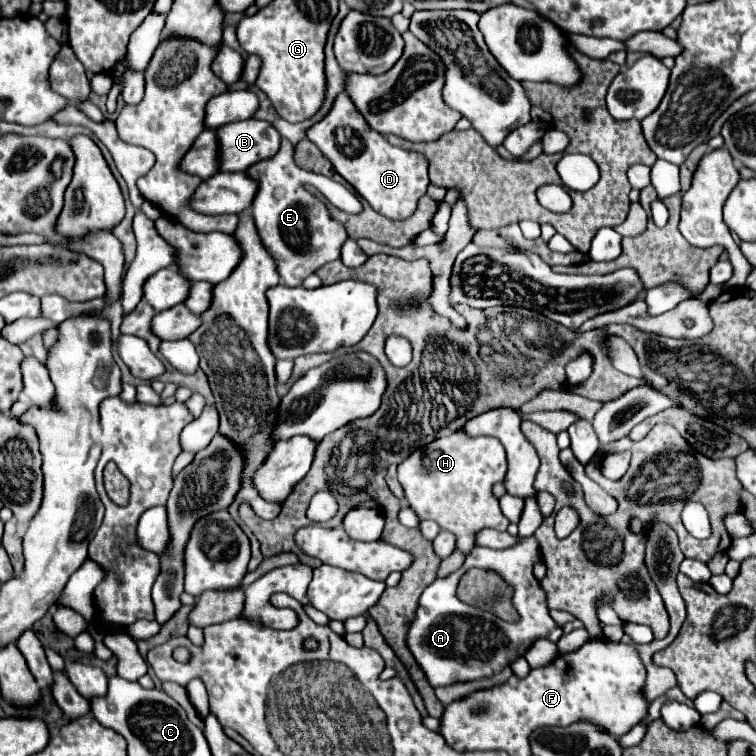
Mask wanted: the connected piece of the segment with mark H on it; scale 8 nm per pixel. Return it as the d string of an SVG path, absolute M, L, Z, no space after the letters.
M462 430L412 452L398 466L398 480L406 492L408 504L416 510L420 520L436 520L442 530L452 530L458 540L456 546L464 554L474 548L472 536L476 536L480 528L508 528L510 522L492 496L492 486L504 480L504 476L506 454L500 440L488 436L470 438L464 436Z

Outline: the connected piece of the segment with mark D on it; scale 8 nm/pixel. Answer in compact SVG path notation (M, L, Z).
M346 92L336 98L328 116L308 130L308 138L332 162L334 170L386 218L404 220L412 216L418 200L426 194L430 180L424 156L420 152L392 146L380 132L372 130Z

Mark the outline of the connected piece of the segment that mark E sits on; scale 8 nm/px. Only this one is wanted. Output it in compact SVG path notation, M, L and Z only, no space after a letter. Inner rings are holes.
M282 138L282 146L276 156L254 164L248 174L260 184L252 204L252 218L264 248L276 260L276 270L284 286L302 286L304 278L324 264L340 258L340 248L348 240L348 232L342 222L330 216L320 198L308 190L298 190L296 184L292 184L292 144L286 138Z

